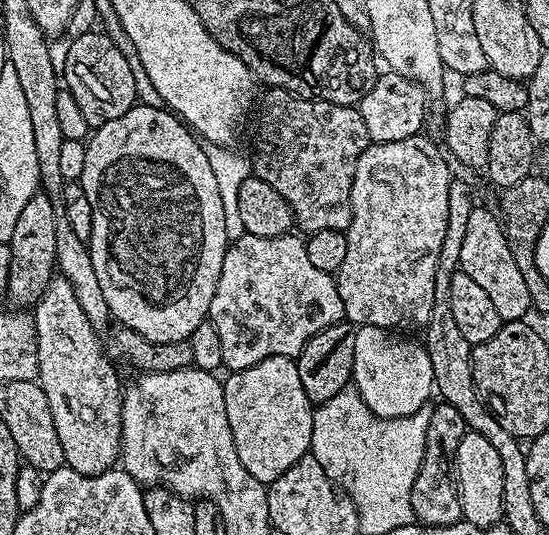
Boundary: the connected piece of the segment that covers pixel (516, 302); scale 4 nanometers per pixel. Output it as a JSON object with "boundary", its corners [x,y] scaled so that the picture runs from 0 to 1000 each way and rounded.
{"boundary":[[[860,389],[854,402],[854,419],[847,422],[847,449],[840,452],[840,484],[836,503],[854,521],[862,521],[883,544],[883,551],[898,564],[900,578],[905,579],[911,602],[949,600],[969,583],[967,553],[964,535],[956,529],[956,520],[949,516],[949,507],[942,501],[942,490],[934,486],[934,469],[927,469],[923,443],[916,437],[916,415],[900,396],[887,391]]]}

